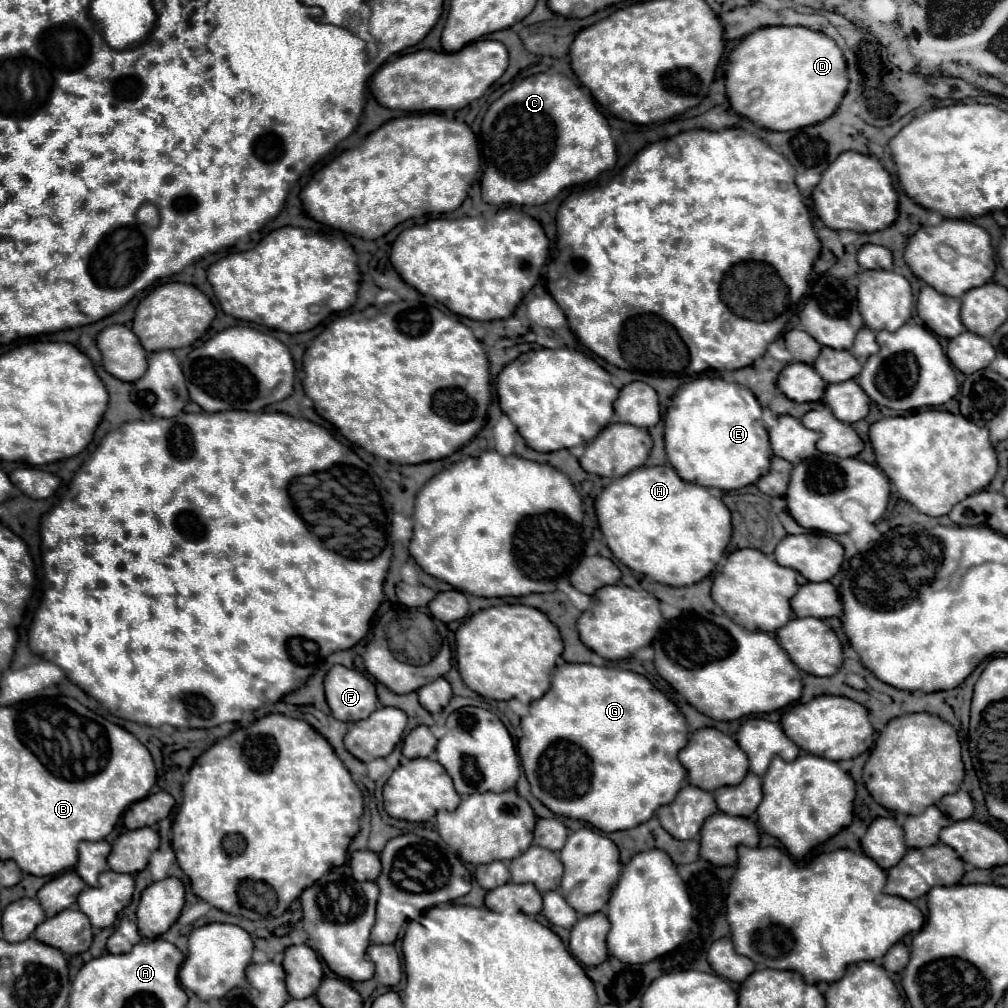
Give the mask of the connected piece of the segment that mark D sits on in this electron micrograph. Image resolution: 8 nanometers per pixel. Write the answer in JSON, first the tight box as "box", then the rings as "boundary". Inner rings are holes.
{"box":[726,27,848,131],"boundary":[[[760,27],[746,35],[728,57],[726,95],[732,109],[752,123],[772,131],[792,131],[830,117],[848,89],[846,61],[834,39],[808,27]]]}

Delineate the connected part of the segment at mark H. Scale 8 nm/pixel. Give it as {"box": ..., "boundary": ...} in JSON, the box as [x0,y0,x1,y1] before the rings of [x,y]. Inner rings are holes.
{"box":[594,465,732,587],"boundary":[[[670,465],[638,467],[630,471],[630,475],[614,479],[594,499],[594,507],[600,531],[614,557],[632,571],[644,573],[654,581],[672,587],[694,585],[702,581],[706,575],[710,575],[716,569],[718,561],[722,559],[724,549],[730,543],[732,535],[728,507],[720,499],[712,497],[706,487],[696,483],[686,483],[684,479],[680,479],[674,467]]]}

